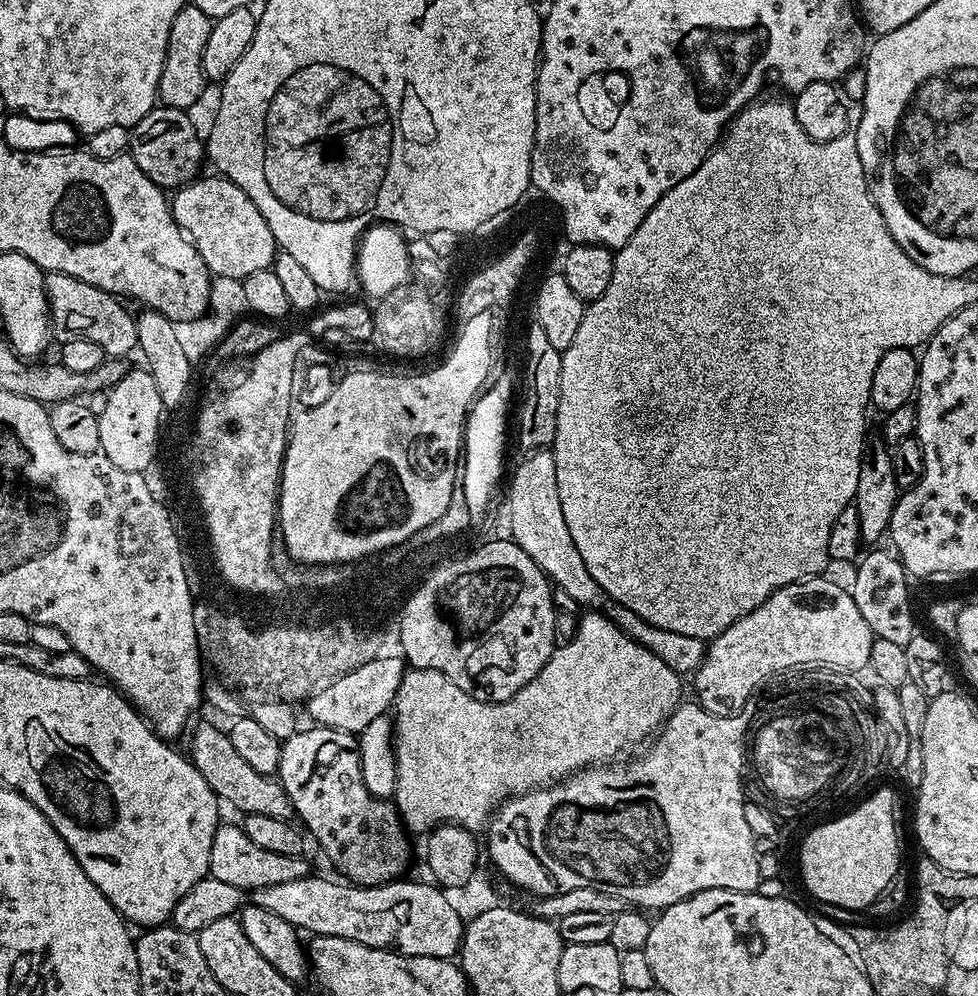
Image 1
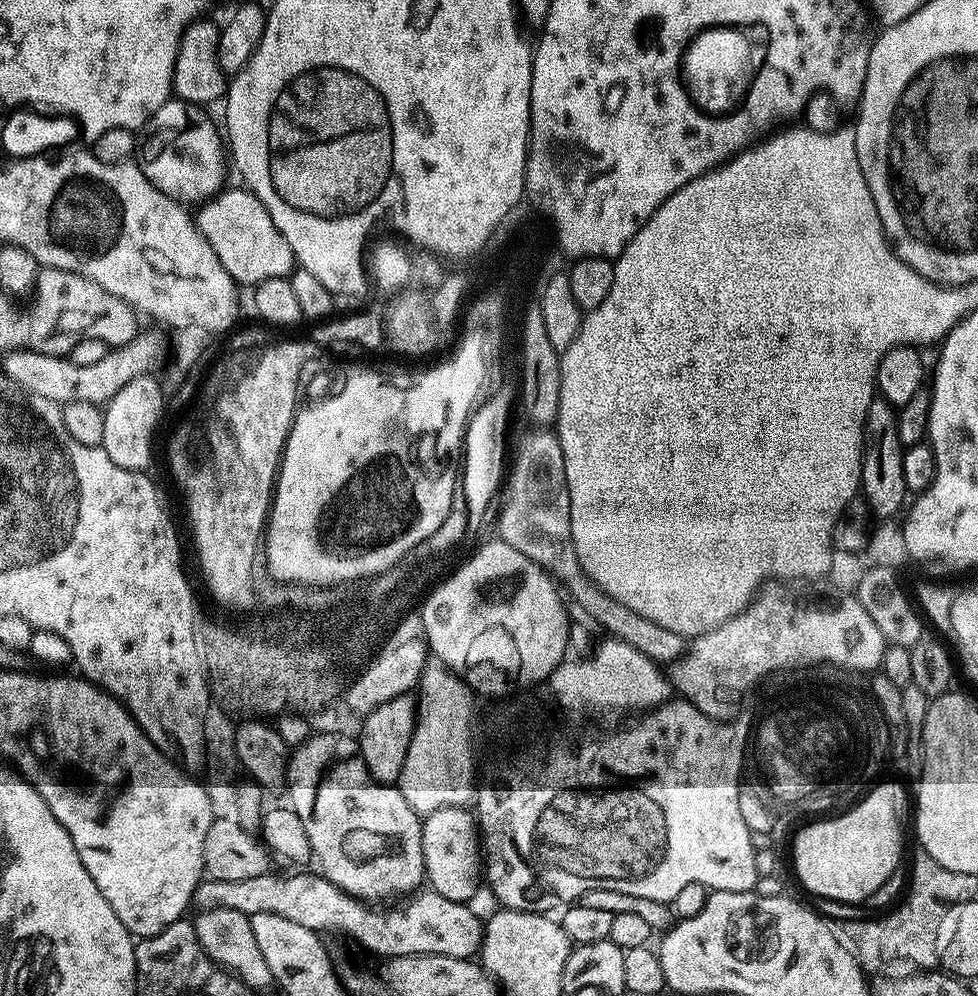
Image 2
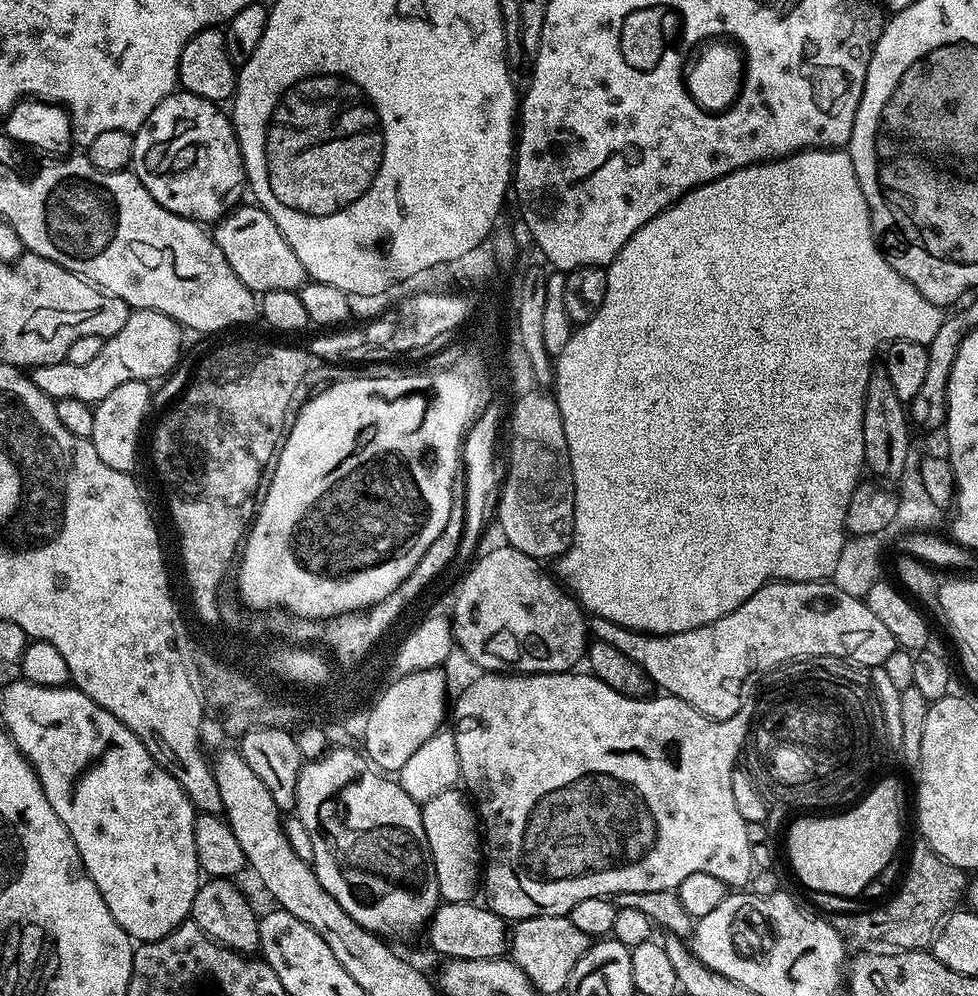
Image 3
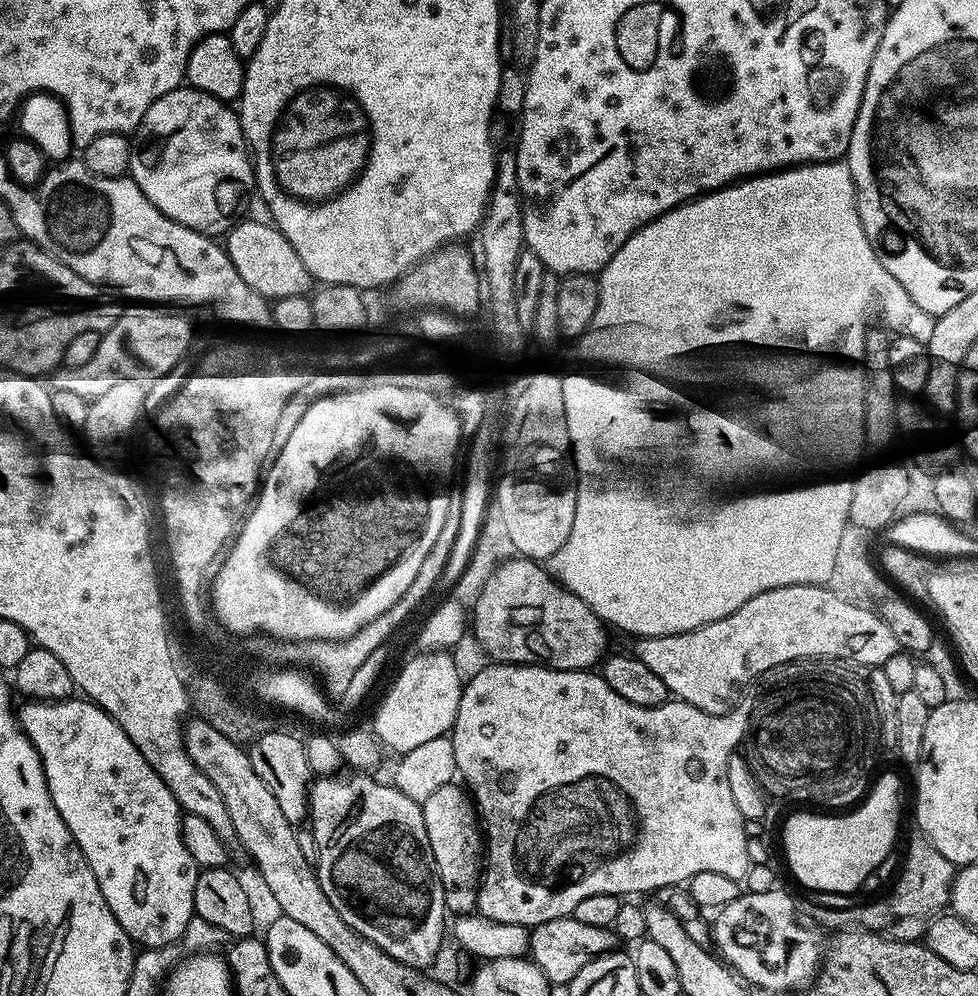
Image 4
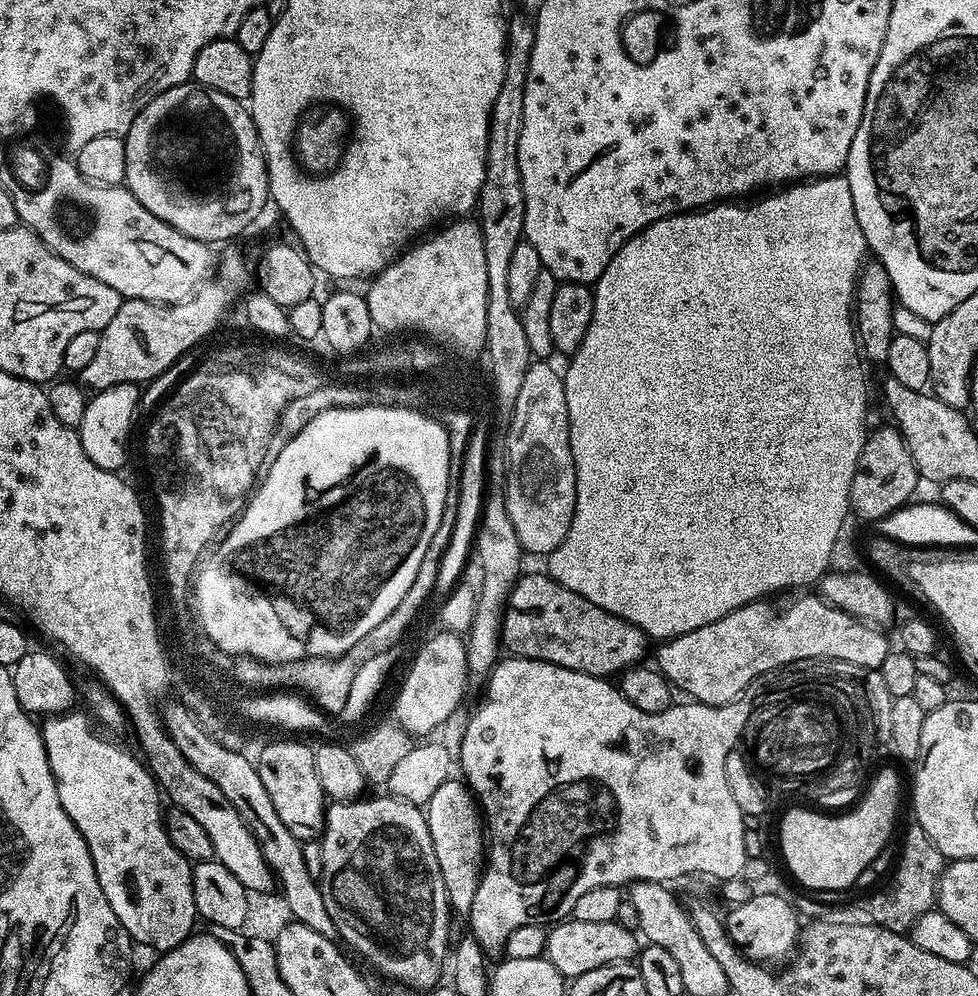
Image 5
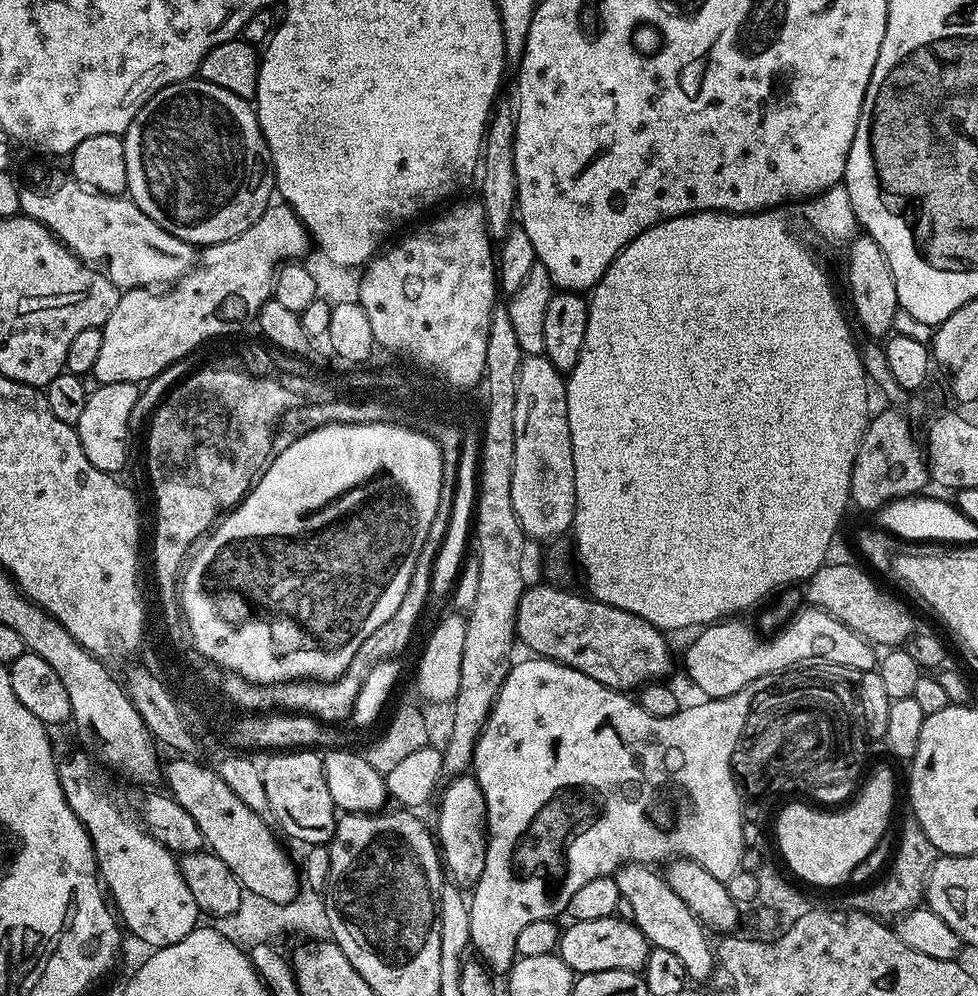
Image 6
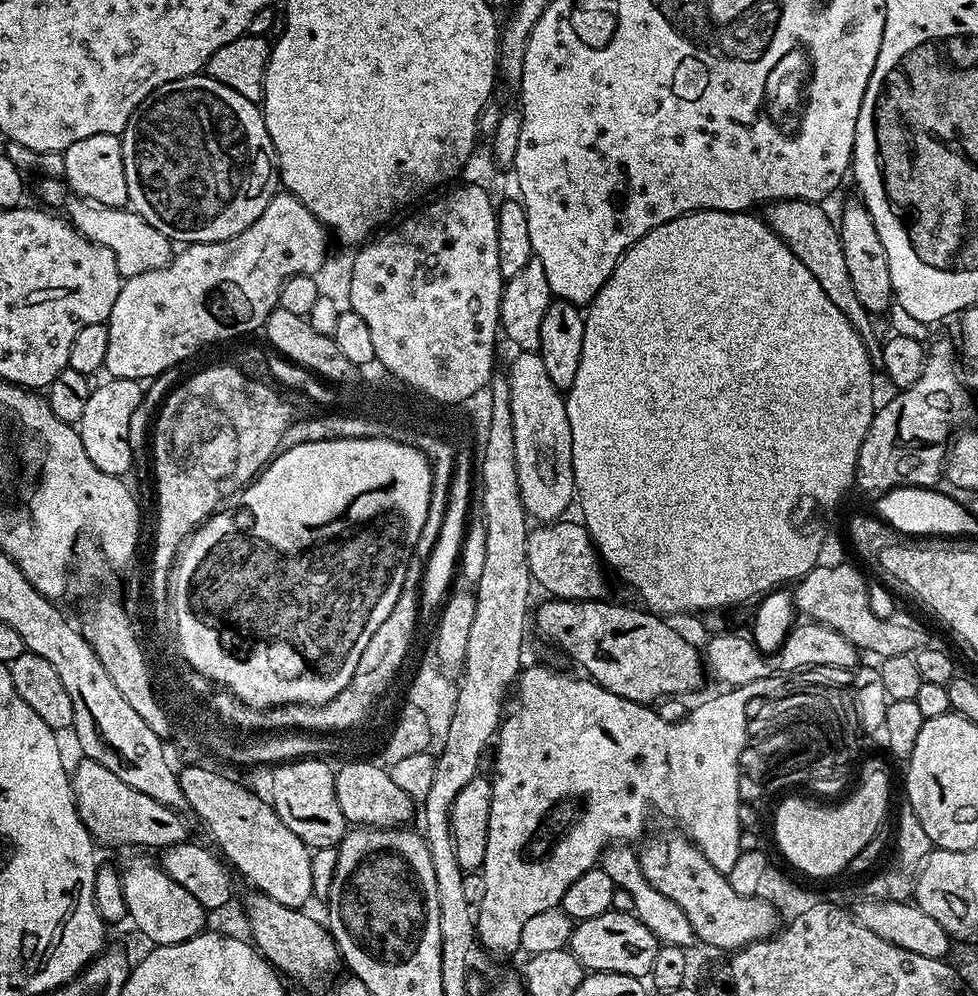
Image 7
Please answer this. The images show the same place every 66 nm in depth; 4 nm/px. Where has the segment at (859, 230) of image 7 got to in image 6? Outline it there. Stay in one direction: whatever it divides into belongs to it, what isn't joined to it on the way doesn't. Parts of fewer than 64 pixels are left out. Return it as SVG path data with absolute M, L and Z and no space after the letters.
M860 234L847 245L848 248L848 296L856 318L864 327L864 336L883 341L896 327L896 313L901 311L898 290L894 286L894 274L882 246L866 234Z

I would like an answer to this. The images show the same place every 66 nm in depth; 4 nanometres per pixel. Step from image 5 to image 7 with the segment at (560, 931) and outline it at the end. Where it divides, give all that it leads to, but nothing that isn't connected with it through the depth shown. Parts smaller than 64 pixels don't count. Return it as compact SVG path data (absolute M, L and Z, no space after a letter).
M606 911L598 918L579 921L572 929L570 950L589 973L613 972L647 977L654 966L661 943L632 912Z

